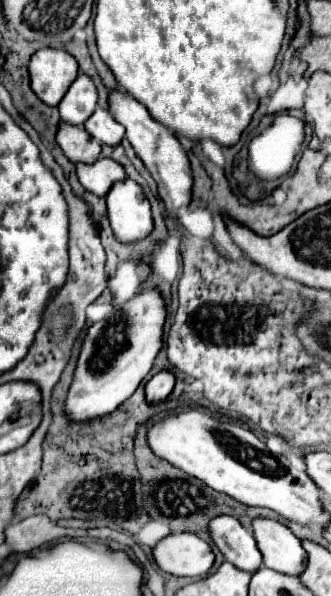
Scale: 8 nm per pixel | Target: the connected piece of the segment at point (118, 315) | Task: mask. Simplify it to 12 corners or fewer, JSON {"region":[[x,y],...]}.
{"region":[[143,290],[87,328],[65,402],[113,412],[163,346],[165,302]]}

